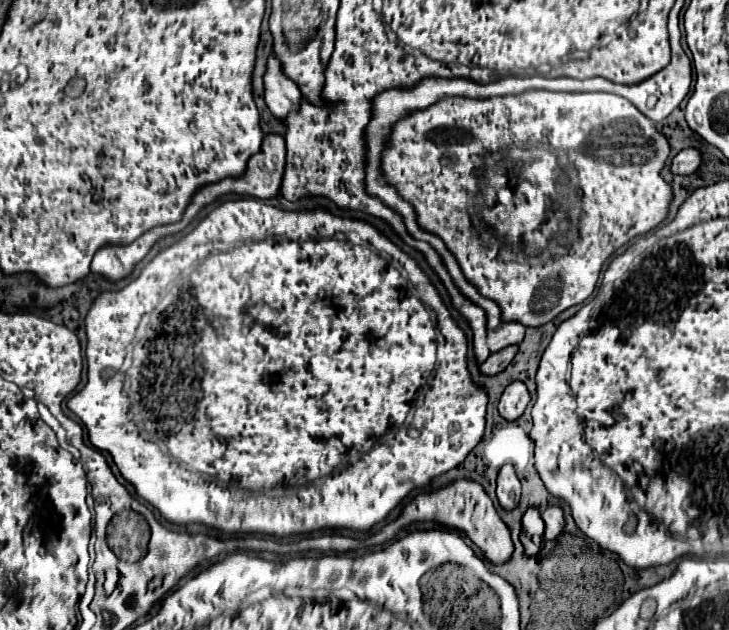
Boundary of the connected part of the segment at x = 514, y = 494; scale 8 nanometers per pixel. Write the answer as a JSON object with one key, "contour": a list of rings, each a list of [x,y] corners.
{"contour":[[[503,465],[497,477],[497,501],[505,511],[511,511],[519,505],[521,483],[515,475],[513,465]]]}

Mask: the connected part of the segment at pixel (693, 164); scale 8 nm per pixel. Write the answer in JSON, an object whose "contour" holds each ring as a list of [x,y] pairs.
{"contour":[[[683,149],[675,159],[673,159],[673,165],[671,165],[671,171],[673,173],[679,173],[679,175],[691,175],[693,171],[697,171],[697,167],[701,165],[701,153],[699,149]]]}

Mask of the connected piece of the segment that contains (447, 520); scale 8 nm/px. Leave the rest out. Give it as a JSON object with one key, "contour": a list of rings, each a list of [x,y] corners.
{"contour":[[[455,479],[437,491],[419,493],[411,503],[407,503],[403,507],[403,511],[399,513],[399,517],[395,521],[387,523],[371,539],[373,539],[373,543],[385,543],[385,541],[393,539],[399,529],[403,529],[405,525],[409,525],[413,521],[435,521],[435,523],[463,531],[483,551],[483,555],[491,563],[505,563],[513,553],[513,543],[511,543],[511,535],[509,535],[507,525],[497,515],[493,501],[485,493],[485,489],[473,479]]]}

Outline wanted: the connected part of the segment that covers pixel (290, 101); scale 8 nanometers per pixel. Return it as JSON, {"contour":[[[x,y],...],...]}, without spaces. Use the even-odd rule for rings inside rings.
{"contour":[[[271,55],[265,73],[265,103],[277,121],[285,121],[289,113],[299,109],[299,87],[281,73],[279,61]]]}

